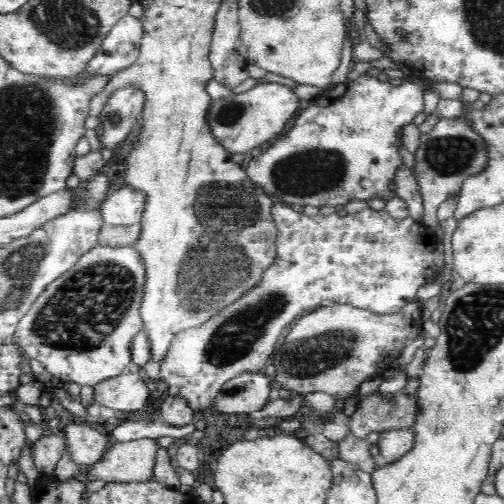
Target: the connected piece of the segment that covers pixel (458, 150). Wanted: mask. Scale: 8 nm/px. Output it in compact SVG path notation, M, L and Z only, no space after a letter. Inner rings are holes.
M441 118L428 132L418 136L418 146L412 152L412 176L416 192L422 200L422 223L429 227L438 224L437 206L448 193L458 192L465 176L479 171L484 157L483 142L465 124L457 120Z

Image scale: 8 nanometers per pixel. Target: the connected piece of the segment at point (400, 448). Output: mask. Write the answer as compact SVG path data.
M392 427L378 433L378 461L389 463L403 455L413 443L413 428Z

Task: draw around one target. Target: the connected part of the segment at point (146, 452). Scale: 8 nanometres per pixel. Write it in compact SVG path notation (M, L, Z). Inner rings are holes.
M140 439L130 442L129 440L110 440L102 451L102 454L90 464L79 465L80 472L72 474L69 480L77 484L86 482L112 482L112 481L137 481L146 480L152 475L154 458L158 444L155 440Z

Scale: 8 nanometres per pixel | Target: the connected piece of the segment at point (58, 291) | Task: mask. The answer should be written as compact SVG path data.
M98 245L83 252L76 262L53 280L19 320L16 344L26 359L41 362L45 370L60 378L92 386L97 380L128 371L134 337L143 331L140 300L146 284L146 267L140 251L132 245Z

